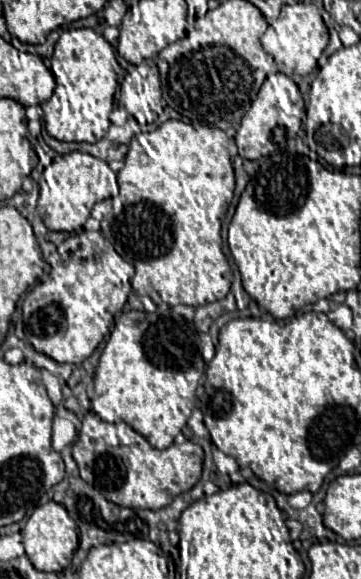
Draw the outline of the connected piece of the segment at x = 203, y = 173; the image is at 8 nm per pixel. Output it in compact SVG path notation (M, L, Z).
M167 120L157 130L140 133L131 140L125 166L117 172L117 182L119 195L112 202L103 200L95 204L91 216L101 222L101 232L117 254L135 266L135 276L131 280L135 294L171 306L203 306L225 298L231 286L231 268L222 250L221 223L235 190L234 169L225 148L225 132L203 124L196 128L189 121Z

